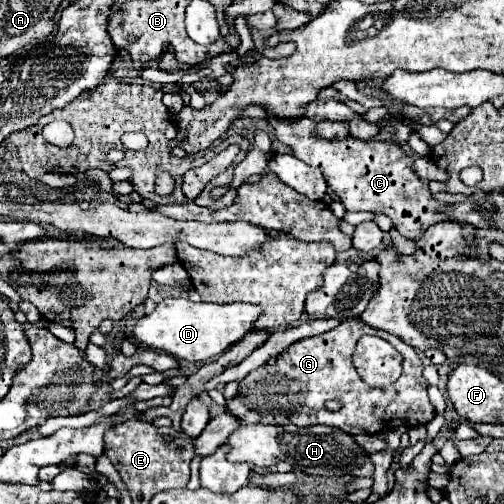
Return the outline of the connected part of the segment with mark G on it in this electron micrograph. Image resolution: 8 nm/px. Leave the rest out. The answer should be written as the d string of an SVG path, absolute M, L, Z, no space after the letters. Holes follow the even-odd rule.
M344 320L334 330L320 336L302 338L288 346L282 354L268 360L264 366L252 370L238 384L238 394L226 400L226 412L240 420L242 426L248 424L272 424L272 426L314 426L328 424L338 426L346 434L380 434L398 426L420 426L434 418L434 406L426 394L428 382L422 378L422 362L416 350L400 338L374 330L362 320ZM364 334L374 334L384 338L403 357L402 376L384 388L368 386L356 372L352 364L352 354L356 342ZM330 398L340 398L342 408L338 412L328 412L324 402Z

